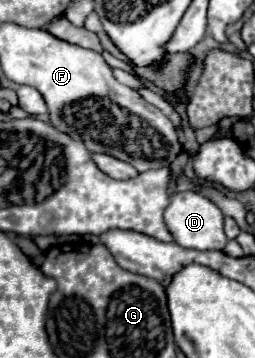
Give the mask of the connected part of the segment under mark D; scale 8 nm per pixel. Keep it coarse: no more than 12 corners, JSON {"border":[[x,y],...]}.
{"border":[[176,192],[164,222],[184,248],[224,250],[224,214]]}

